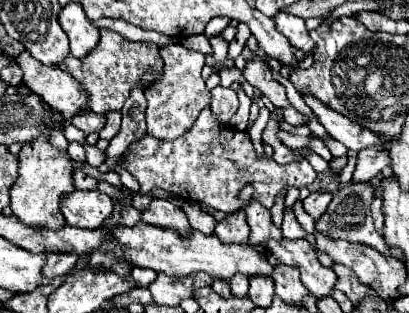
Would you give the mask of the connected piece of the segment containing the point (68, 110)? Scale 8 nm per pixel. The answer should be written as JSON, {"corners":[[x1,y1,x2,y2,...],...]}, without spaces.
{"corners":[[26,50,18,56,18,66,24,72,24,84,42,96,46,104,58,110,66,120,88,110,88,92,72,78,72,74,60,70,58,66,44,66]]}

